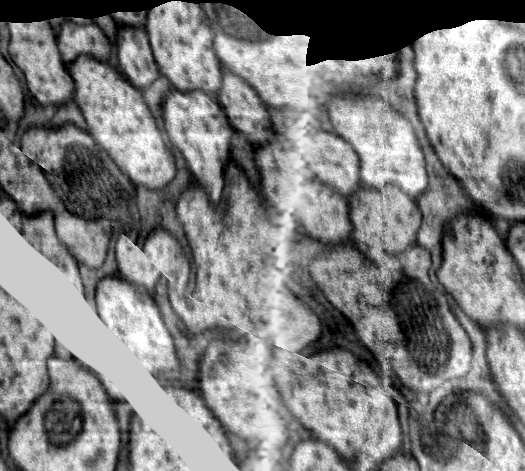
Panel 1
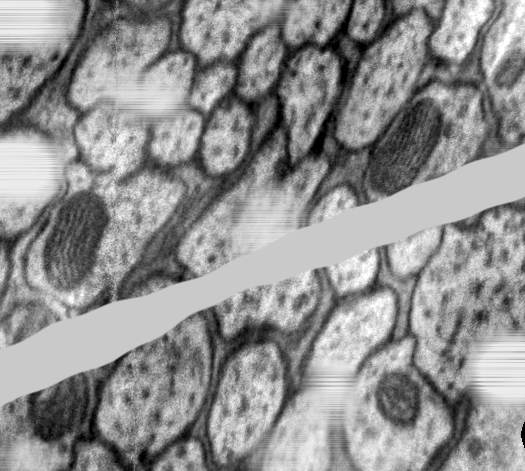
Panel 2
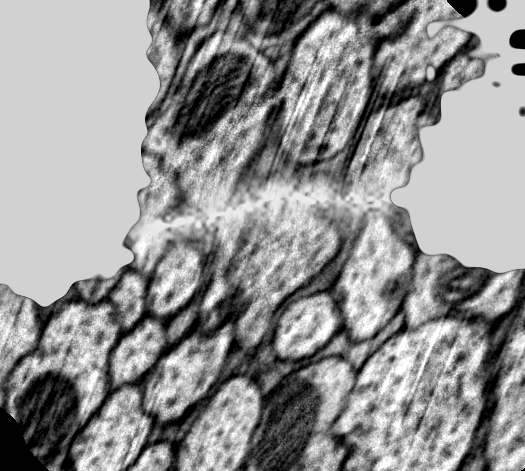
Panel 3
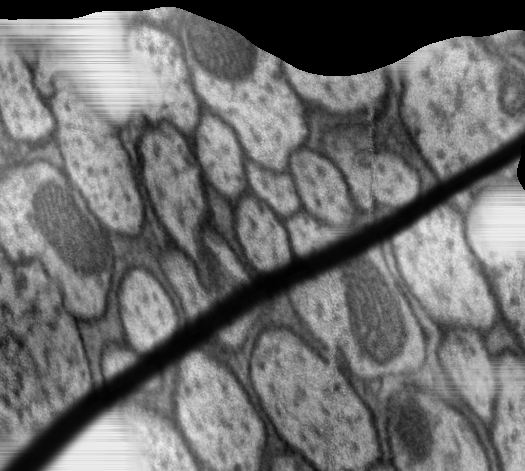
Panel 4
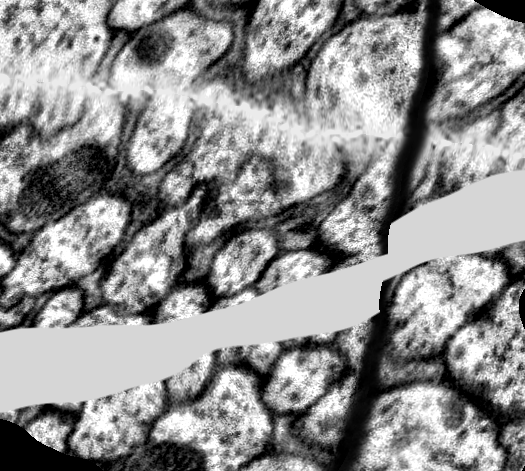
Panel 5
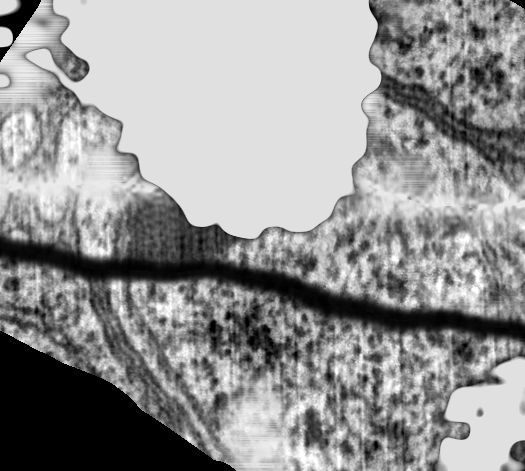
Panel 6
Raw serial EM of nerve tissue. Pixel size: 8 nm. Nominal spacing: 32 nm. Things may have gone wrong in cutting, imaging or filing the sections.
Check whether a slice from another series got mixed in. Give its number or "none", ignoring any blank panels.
6

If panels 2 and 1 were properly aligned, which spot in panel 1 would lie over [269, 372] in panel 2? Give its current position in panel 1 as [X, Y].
[219, 369]

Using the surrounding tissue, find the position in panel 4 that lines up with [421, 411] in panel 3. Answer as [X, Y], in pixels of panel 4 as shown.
[6, 352]

